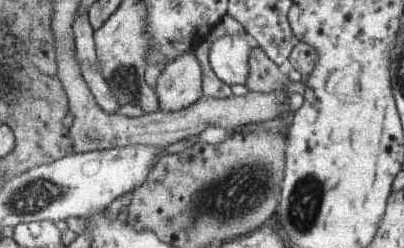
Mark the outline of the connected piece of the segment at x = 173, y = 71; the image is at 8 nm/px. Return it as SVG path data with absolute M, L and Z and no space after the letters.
M193 51L166 65L157 78L157 97L164 112L183 111L204 95L202 67Z

